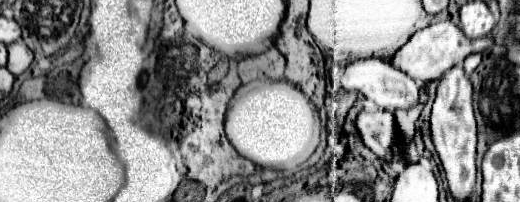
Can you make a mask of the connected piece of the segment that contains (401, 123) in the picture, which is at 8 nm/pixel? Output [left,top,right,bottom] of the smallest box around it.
[394,94,426,148]

